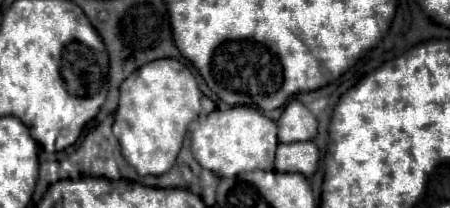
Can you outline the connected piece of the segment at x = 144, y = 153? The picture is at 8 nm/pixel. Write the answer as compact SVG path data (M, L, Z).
M172 58L148 62L122 82L114 134L120 142L122 156L138 174L160 176L174 166L188 124L200 112L200 96L202 92L192 72Z

